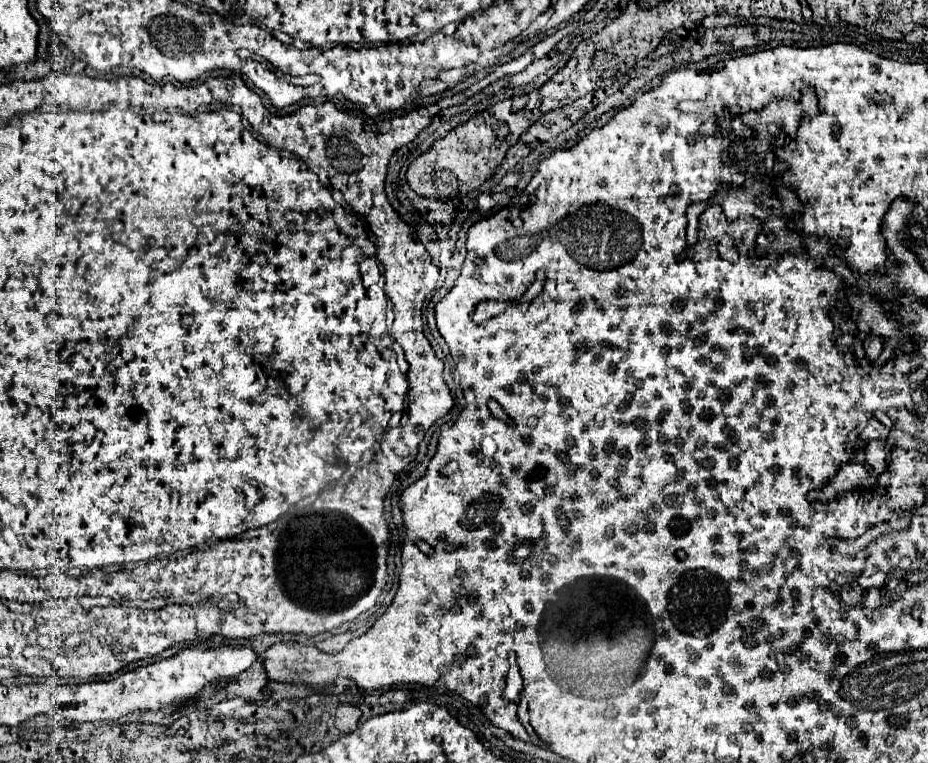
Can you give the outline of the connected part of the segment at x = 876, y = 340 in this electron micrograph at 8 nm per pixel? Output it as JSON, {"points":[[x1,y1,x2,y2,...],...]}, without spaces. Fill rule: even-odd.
{"points":[[871,334,867,340,865,340,865,352,867,352,867,360,873,362,879,358,883,350,883,338,879,338,877,334]]}

